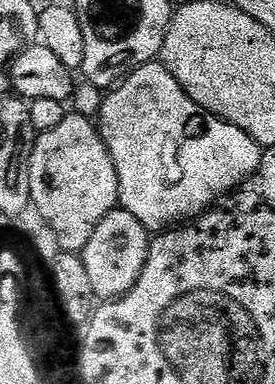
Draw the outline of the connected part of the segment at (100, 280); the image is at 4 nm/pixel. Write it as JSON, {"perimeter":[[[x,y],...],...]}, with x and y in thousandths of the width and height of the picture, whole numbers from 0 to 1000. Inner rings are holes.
{"perimeter":[[[422,539],[407,555],[382,560],[382,570],[367,570],[338,622],[324,622],[295,661],[309,706],[324,706],[324,729],[338,734],[349,776],[447,773],[491,745],[527,695],[538,635],[538,596],[484,560],[469,560],[469,549]]]}

